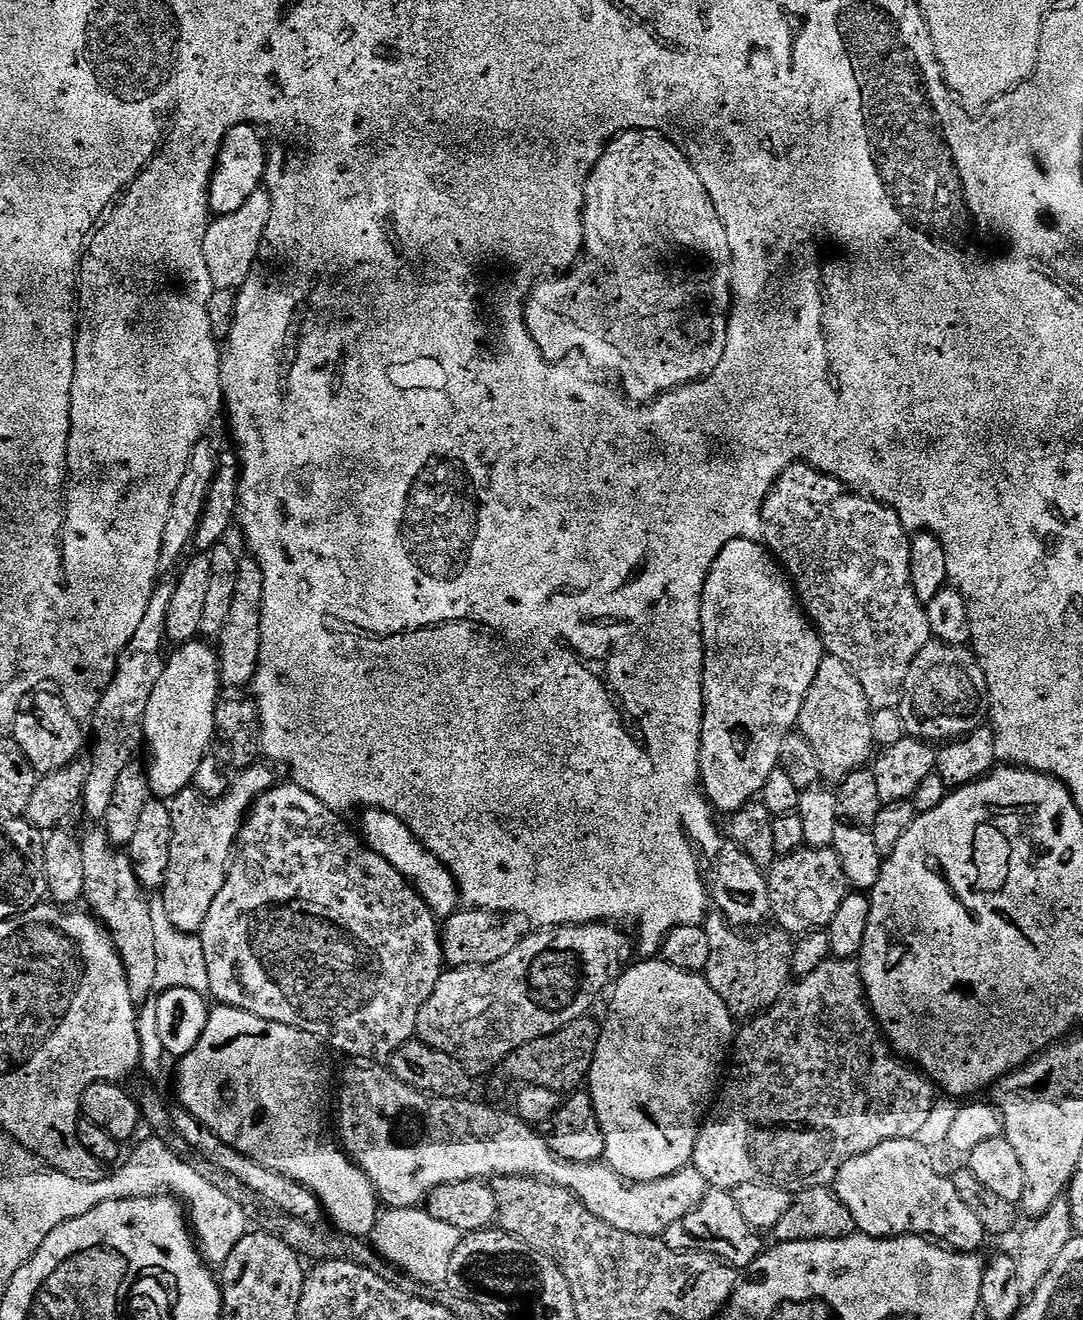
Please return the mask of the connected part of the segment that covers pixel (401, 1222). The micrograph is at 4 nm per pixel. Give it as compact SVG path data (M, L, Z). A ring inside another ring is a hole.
M394 1208L377 1215L376 1225L370 1237L371 1243L376 1243L376 1248L392 1264L397 1264L408 1276L413 1276L420 1284L444 1284L448 1280L448 1271L452 1268L452 1259L460 1248L462 1233L454 1226L446 1226L438 1222L438 1218L431 1216L426 1210L415 1208Z

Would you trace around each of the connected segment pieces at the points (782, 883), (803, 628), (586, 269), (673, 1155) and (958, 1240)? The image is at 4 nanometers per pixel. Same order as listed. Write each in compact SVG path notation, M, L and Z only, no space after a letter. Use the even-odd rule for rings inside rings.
M800 846L789 856L781 855L767 869L770 890L771 919L793 937L807 936L809 932L823 932L838 914L838 906L850 894L850 885L842 870L842 862L831 847Z
M735 540L722 546L722 554L714 558L714 566L710 566L706 586L702 590L702 646L704 647L704 717L700 731L700 782L708 803L717 813L731 814L757 799L766 786L766 778L776 769L780 762L782 738L786 738L799 725L802 714L802 702L806 702L806 694L814 682L814 674L818 674L818 666L826 655L824 643L812 626L805 611L800 606L792 581L788 579L775 556L755 540Z
M632 124L628 128L613 130L612 136L608 136L608 140L600 144L600 152L596 152L596 157L588 167L588 172L584 172L584 177L586 178L582 218L584 250L580 253L580 259L563 277L564 284L540 282L529 292L524 306L524 324L545 360L557 362L556 360L564 360L577 352L590 367L600 368L604 376L613 376L620 383L619 391L633 405L643 406L652 403L660 396L665 396L675 388L700 383L714 371L718 362L722 362L728 337L728 316L732 313L730 241L726 238L726 226L722 226L722 218L718 218L718 210L714 210L714 202L710 202L710 194L706 186L702 186L702 178L694 174L694 166L690 166L683 150L676 144L676 136L664 132L664 128L647 128L640 124Z
M644 958L641 961L641 964L636 962L625 968L623 974L620 975L619 980L611 989L612 1005L608 1008L608 1017L602 1020L598 1050L594 1054L594 1062L586 1081L586 1091L592 1095L596 1117L602 1126L604 1160L608 1167L613 1168L618 1175L624 1177L625 1181L637 1184L661 1180L691 1165L694 1146L696 1145L696 1134L699 1132L700 1125L717 1095L718 1085L721 1083L722 1073L725 1071L726 1061L729 1059L730 1049L738 1031L737 1021L730 1014L726 1002L722 1002L722 998L718 998L718 994L714 994L714 990L708 985L708 981L703 975L678 970L662 958Z
M916 1139L882 1142L838 1170L834 1191L850 1210L857 1229L877 1238L923 1236L935 1238L958 1252L975 1253L986 1241L982 1222L962 1202L955 1179L943 1176L932 1165L933 1153Z

